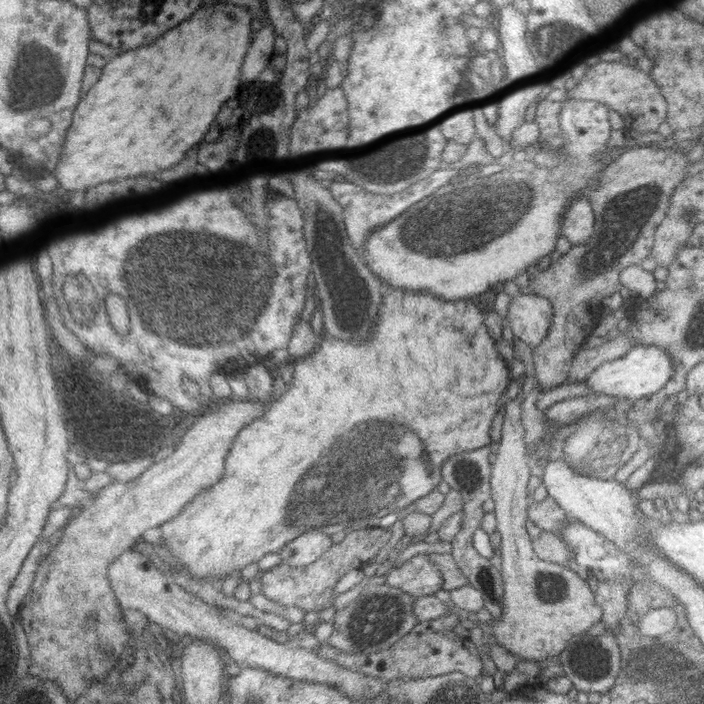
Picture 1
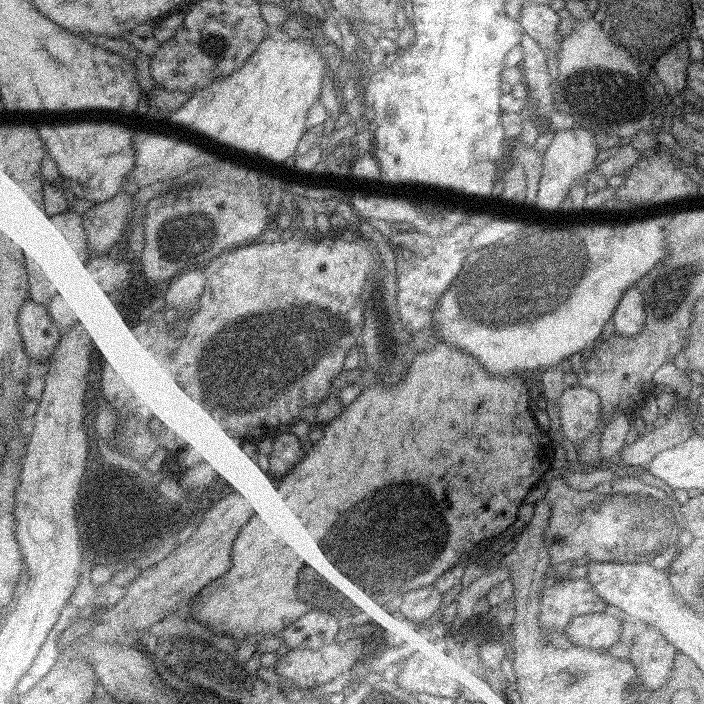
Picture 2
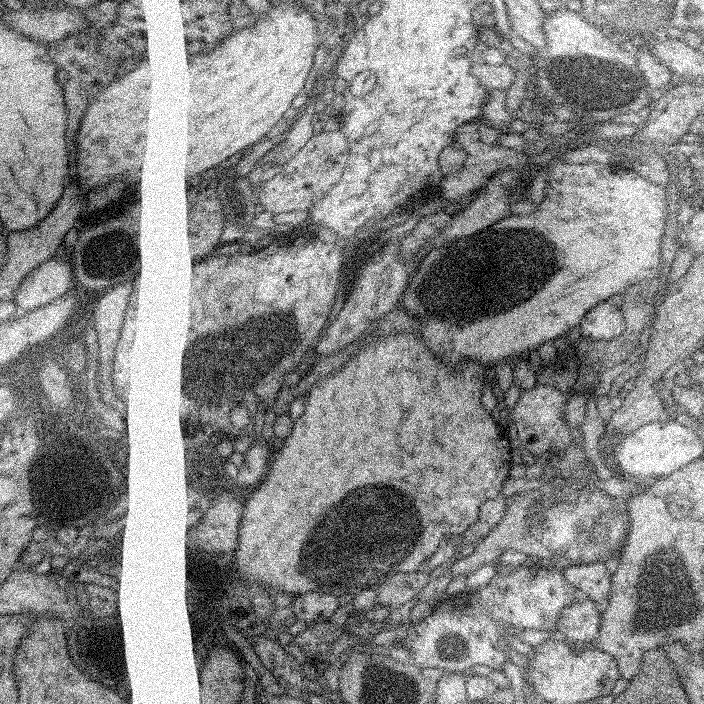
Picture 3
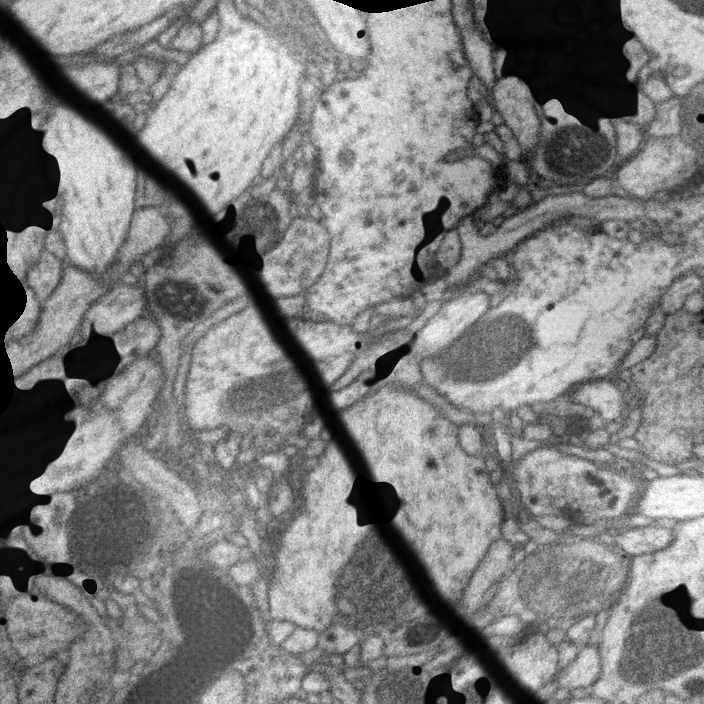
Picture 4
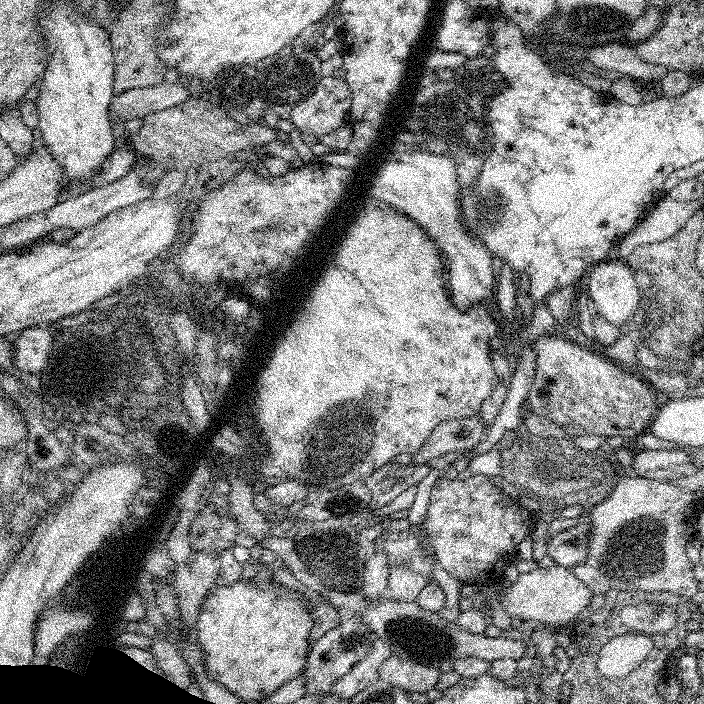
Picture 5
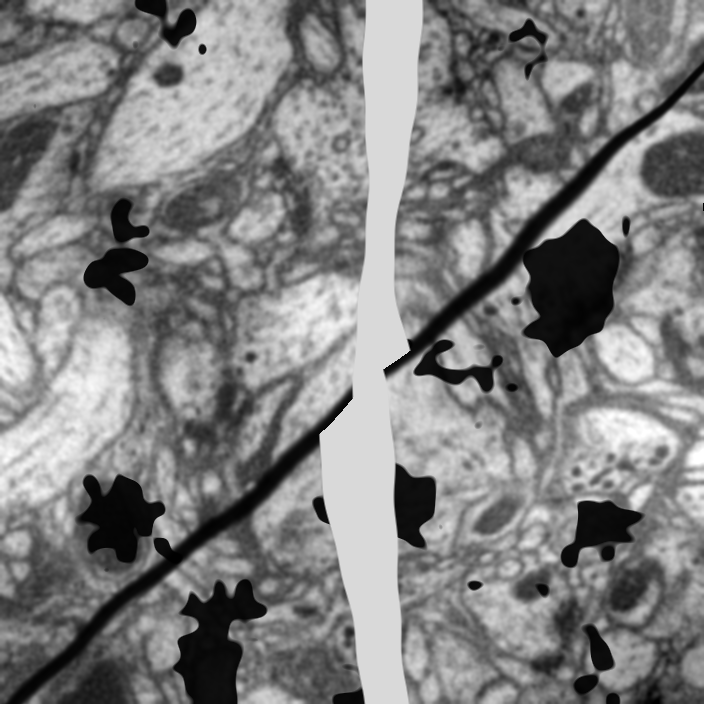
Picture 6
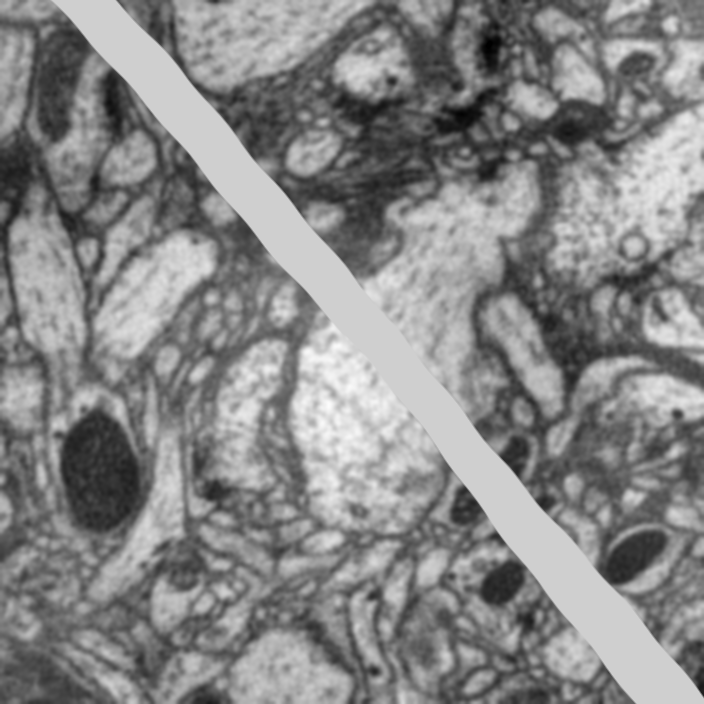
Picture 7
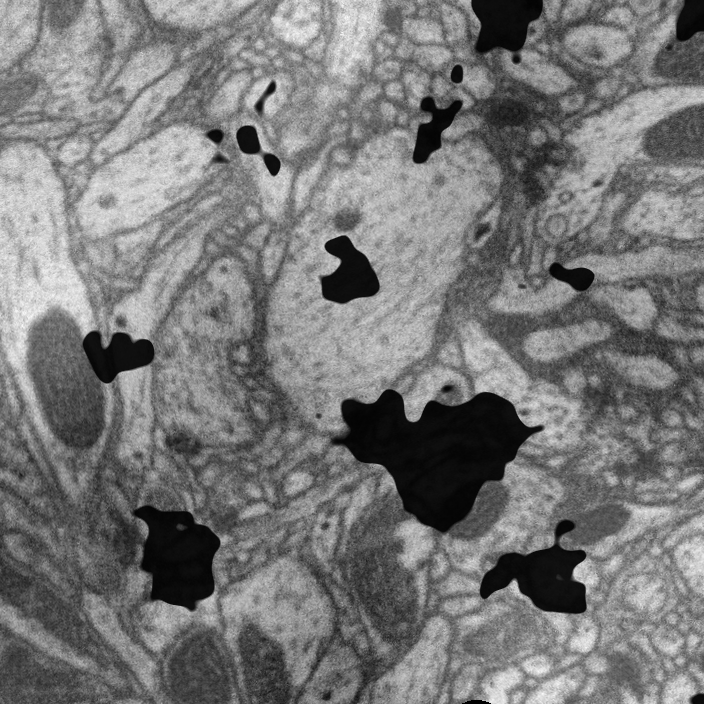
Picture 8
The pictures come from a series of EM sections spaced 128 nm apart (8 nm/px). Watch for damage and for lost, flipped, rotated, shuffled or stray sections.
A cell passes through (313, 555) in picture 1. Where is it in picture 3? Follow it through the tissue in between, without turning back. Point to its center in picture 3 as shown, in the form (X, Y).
(315, 607)

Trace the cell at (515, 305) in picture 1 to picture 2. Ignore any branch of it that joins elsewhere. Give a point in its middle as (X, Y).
(581, 411)

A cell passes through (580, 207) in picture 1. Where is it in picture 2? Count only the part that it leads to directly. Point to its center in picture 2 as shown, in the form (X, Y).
(629, 319)

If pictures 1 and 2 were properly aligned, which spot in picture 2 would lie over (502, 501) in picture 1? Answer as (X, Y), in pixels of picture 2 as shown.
(520, 589)

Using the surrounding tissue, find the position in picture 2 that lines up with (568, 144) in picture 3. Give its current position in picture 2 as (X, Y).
(592, 181)

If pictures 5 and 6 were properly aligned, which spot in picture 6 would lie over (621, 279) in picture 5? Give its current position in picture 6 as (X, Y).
(618, 336)

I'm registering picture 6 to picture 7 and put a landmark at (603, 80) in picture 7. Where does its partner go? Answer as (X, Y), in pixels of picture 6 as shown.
(565, 113)

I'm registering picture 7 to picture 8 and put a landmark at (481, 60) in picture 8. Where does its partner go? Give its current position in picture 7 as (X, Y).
(550, 85)

